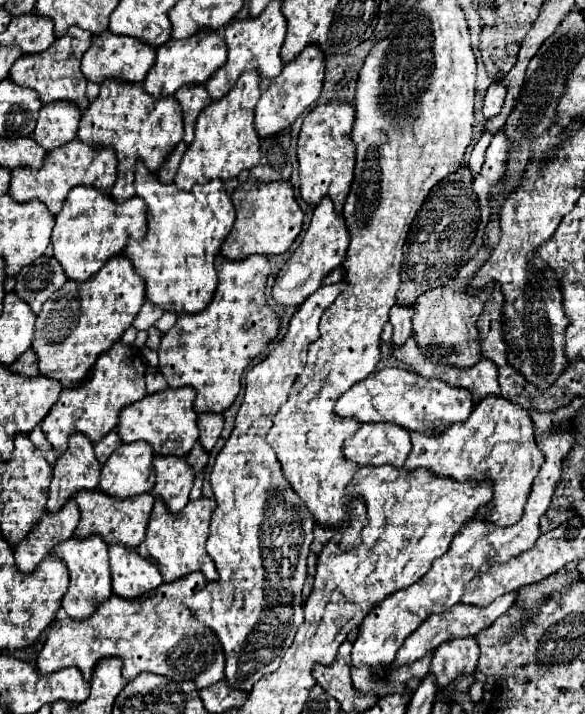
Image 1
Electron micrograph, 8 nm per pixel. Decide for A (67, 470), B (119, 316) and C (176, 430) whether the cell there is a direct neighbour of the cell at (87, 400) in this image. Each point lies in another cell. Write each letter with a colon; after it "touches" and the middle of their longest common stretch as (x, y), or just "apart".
A: touches (73, 434)
B: touches (93, 366)
C: touches (126, 407)

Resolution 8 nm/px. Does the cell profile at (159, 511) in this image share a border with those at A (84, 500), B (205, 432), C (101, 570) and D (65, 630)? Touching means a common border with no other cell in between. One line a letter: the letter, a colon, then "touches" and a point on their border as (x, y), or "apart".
A: touches (148, 523)
B: apart
C: apart
D: touches (187, 575)

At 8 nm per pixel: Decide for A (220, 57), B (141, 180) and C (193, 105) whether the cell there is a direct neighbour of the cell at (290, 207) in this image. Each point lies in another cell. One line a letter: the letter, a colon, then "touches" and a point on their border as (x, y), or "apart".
A: apart
B: touches (232, 225)
C: apart

